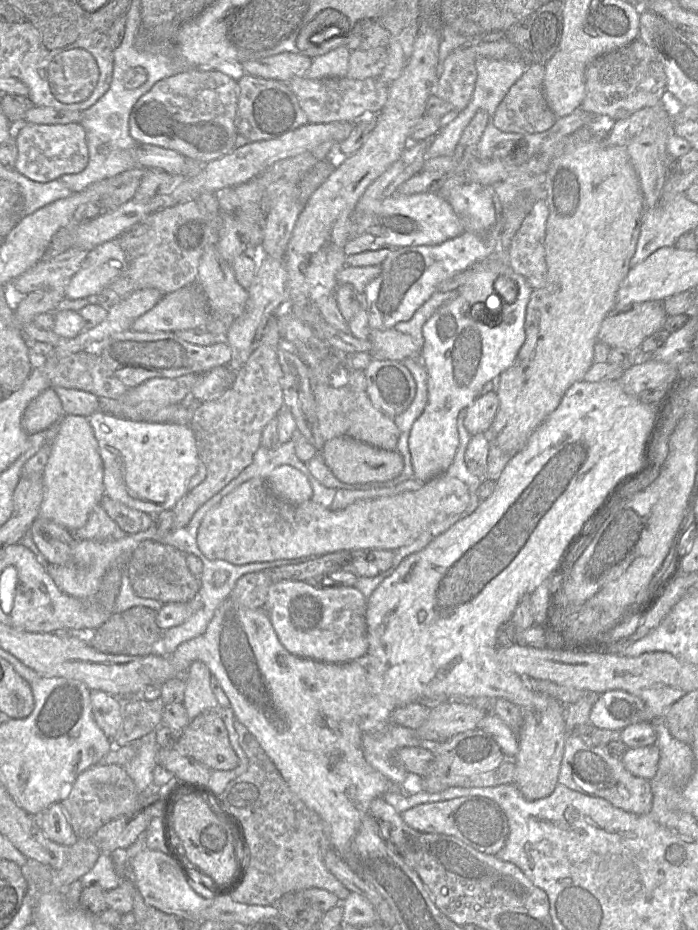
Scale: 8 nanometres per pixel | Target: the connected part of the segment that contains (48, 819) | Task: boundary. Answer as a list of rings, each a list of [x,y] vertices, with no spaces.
[[[61,803],[52,804],[37,819],[49,840],[63,846],[70,846],[78,840]]]

